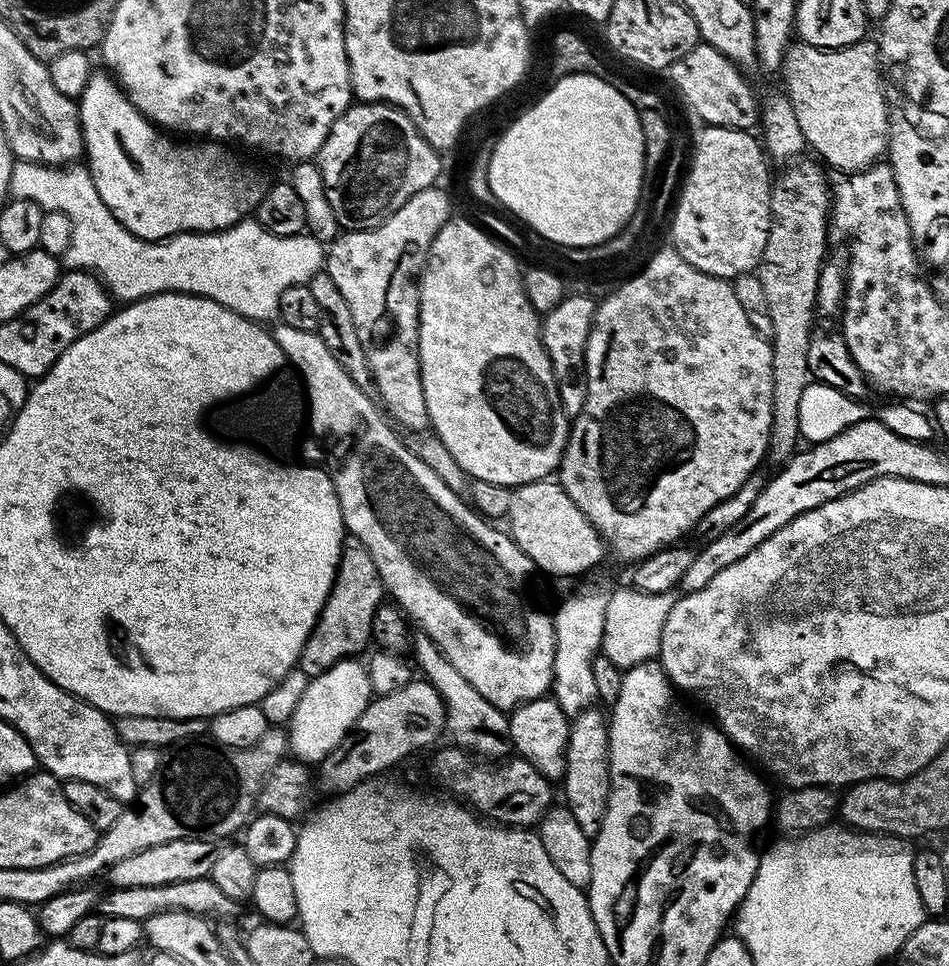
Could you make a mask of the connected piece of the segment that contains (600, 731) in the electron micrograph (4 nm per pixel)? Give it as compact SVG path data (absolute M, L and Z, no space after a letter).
M596 706L584 709L574 716L568 730L568 753L562 787L563 803L574 814L582 834L594 838L600 833L604 819L608 814L608 799L612 794L612 767L610 766L610 742L608 741L609 721Z

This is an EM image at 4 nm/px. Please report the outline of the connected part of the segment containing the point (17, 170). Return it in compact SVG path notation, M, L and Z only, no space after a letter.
M16 160L12 165L12 173L10 174L10 182L8 183L8 191L15 199L29 200L44 209L45 212L61 212L66 214L66 218L70 218L70 222L74 226L74 234L70 234L70 246L66 257L66 264L69 269L79 270L82 272L94 272L101 280L104 281L109 293L117 301L131 302L134 300L143 300L146 296L157 296L159 292L185 292L188 296L205 296L214 302L218 302L222 306L226 306L230 310L234 310L238 314L242 314L247 320L255 320L257 322L268 322L278 313L278 298L282 298L285 290L290 290L290 286L295 284L307 284L312 279L312 275L321 271L326 264L326 248L320 241L307 234L299 236L291 236L290 238L282 238L270 234L261 226L254 218L247 220L239 220L234 226L230 226L221 232L181 232L178 236L170 236L167 240L140 240L133 236L130 230L126 230L126 226L122 226L122 222L118 222L118 218L114 218L114 214L106 206L106 202L102 202L102 198L98 194L98 190L92 181L92 175L84 166L53 166L51 164L35 164L29 160Z

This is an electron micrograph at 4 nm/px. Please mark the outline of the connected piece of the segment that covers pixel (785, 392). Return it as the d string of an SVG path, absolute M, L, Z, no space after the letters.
M805 158L797 159L795 162L781 167L784 169L782 169L780 173L775 173L772 181L772 225L768 231L766 250L762 254L758 269L758 275L762 282L763 291L766 294L767 309L770 310L770 317L774 326L773 336L770 339L772 345L772 436L768 440L768 451L766 456L769 461L772 459L773 462L776 463L776 466L783 466L788 463L788 460L795 453L795 440L801 436L800 427L798 426L798 406L802 400L805 386L812 380L812 375L810 374L810 362L808 361L810 342L814 335L814 327L812 328L812 314L815 315L817 313L816 291L818 290L820 269L824 267L826 257L829 255L827 252L828 236L830 237L830 180L827 175L824 177L825 169L821 167L815 159L812 159L813 161L804 159Z

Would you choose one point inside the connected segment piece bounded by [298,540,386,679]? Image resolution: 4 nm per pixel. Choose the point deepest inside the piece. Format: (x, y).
(344, 628)

